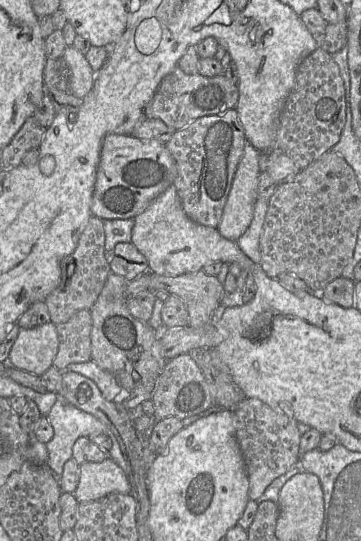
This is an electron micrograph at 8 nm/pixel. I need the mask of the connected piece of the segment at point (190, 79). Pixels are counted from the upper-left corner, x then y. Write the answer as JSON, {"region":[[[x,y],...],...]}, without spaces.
{"region":[[[176,66],[161,80],[152,99],[144,108],[144,117],[159,119],[171,130],[178,131],[201,117],[224,114],[234,109],[238,99],[238,85],[224,74],[213,77],[206,77],[199,73],[186,74]]]}

